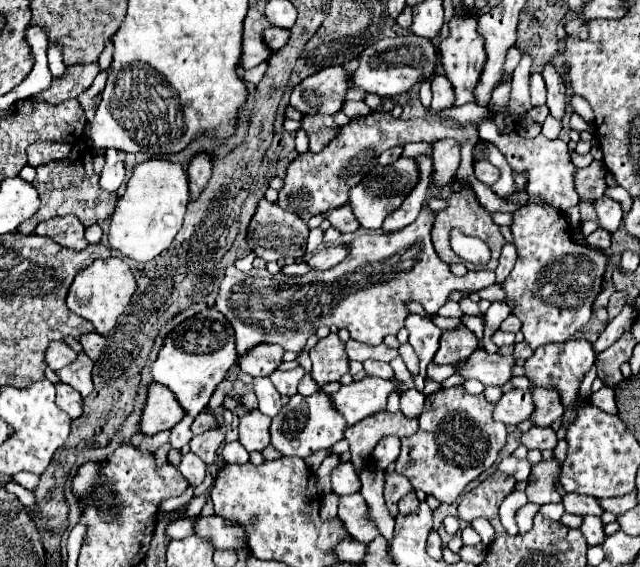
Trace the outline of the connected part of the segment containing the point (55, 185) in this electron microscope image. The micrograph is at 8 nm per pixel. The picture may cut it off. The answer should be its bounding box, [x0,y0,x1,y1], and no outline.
[19,141,117,235]

